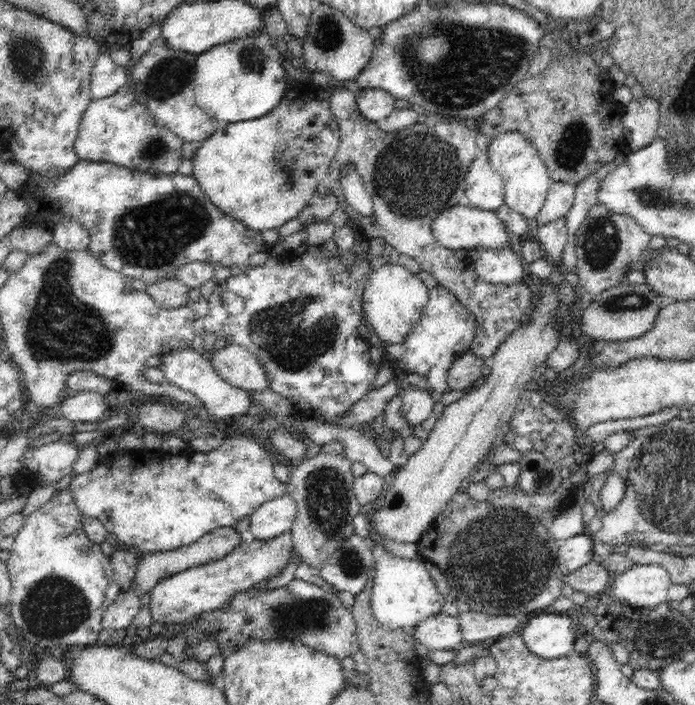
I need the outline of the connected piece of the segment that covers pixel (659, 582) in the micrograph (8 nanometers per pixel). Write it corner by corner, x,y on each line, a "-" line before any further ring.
637,566
613,576
611,595
632,607
654,607
670,601
669,588
673,581
664,567

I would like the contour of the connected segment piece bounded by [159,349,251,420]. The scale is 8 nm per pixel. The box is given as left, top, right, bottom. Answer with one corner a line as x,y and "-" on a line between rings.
174,349
159,356
162,358
160,368
165,374
164,380
175,387
195,394
205,404
204,408
211,418
215,420
234,418
247,412
251,405
250,399
248,399
250,393
241,388
234,388
220,378
210,364
210,356
208,357
194,349

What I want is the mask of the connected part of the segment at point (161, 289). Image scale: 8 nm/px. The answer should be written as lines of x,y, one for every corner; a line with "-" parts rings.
176,278
160,279
154,284
147,285
145,291
160,308
173,309
190,302
189,288

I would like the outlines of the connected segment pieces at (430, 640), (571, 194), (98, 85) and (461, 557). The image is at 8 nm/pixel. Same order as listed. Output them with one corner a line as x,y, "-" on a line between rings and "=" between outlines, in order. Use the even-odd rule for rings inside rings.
440,612
422,620
411,630
415,639
430,651
456,650
463,645
463,634
457,617
=
553,181
546,200
538,212
538,226
558,220
562,216
565,217
574,202
575,194
575,184
=
101,52
91,71
90,92
94,100
116,94
130,84
128,69
117,65
109,53
=
457,492
442,514
417,542
422,560
434,563
449,581
451,597
462,608
494,616
517,615
523,617
534,610
546,609
561,595
563,573
557,564
560,543
538,521
516,508
496,507
487,501
471,500
466,492

